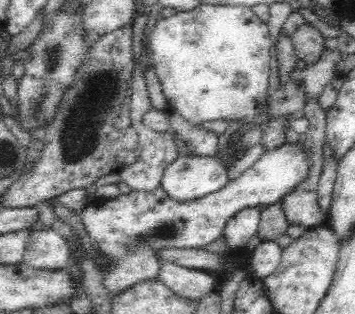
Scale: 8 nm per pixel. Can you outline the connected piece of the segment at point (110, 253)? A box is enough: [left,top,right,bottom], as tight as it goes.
[81,139,311,298]

